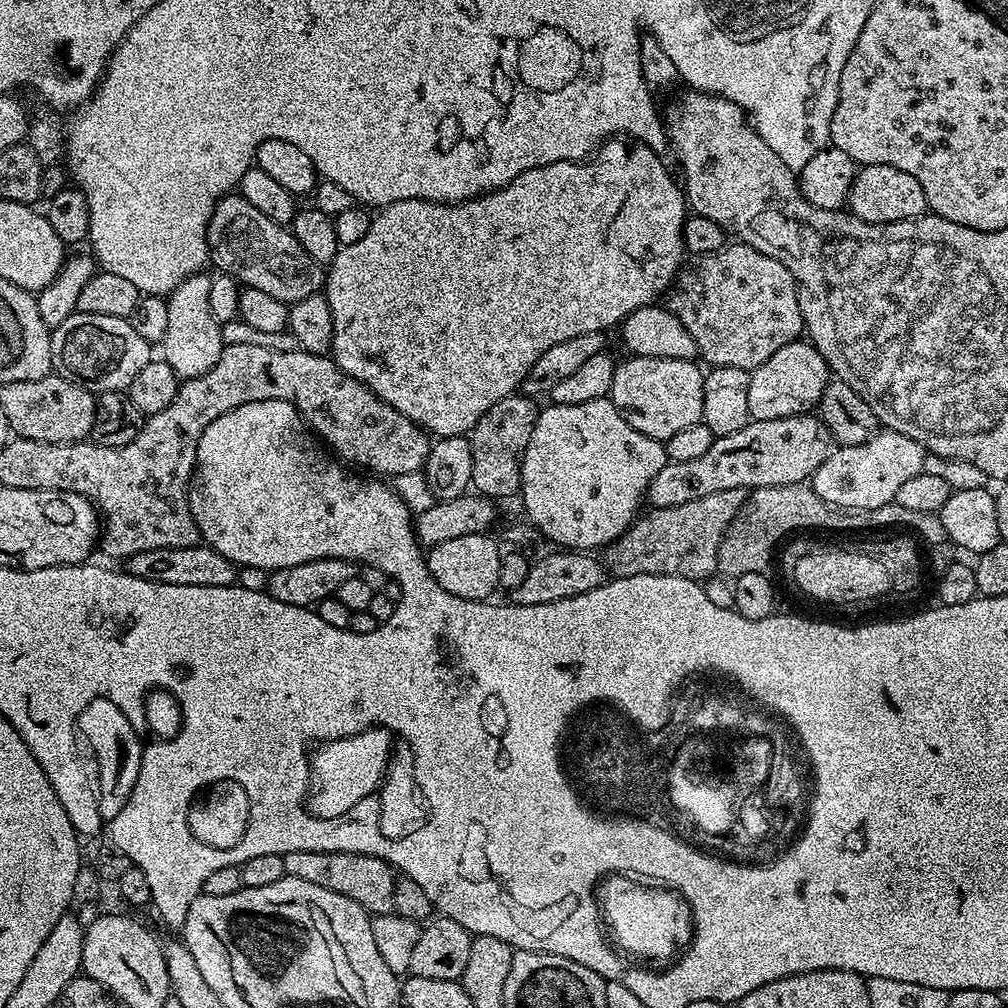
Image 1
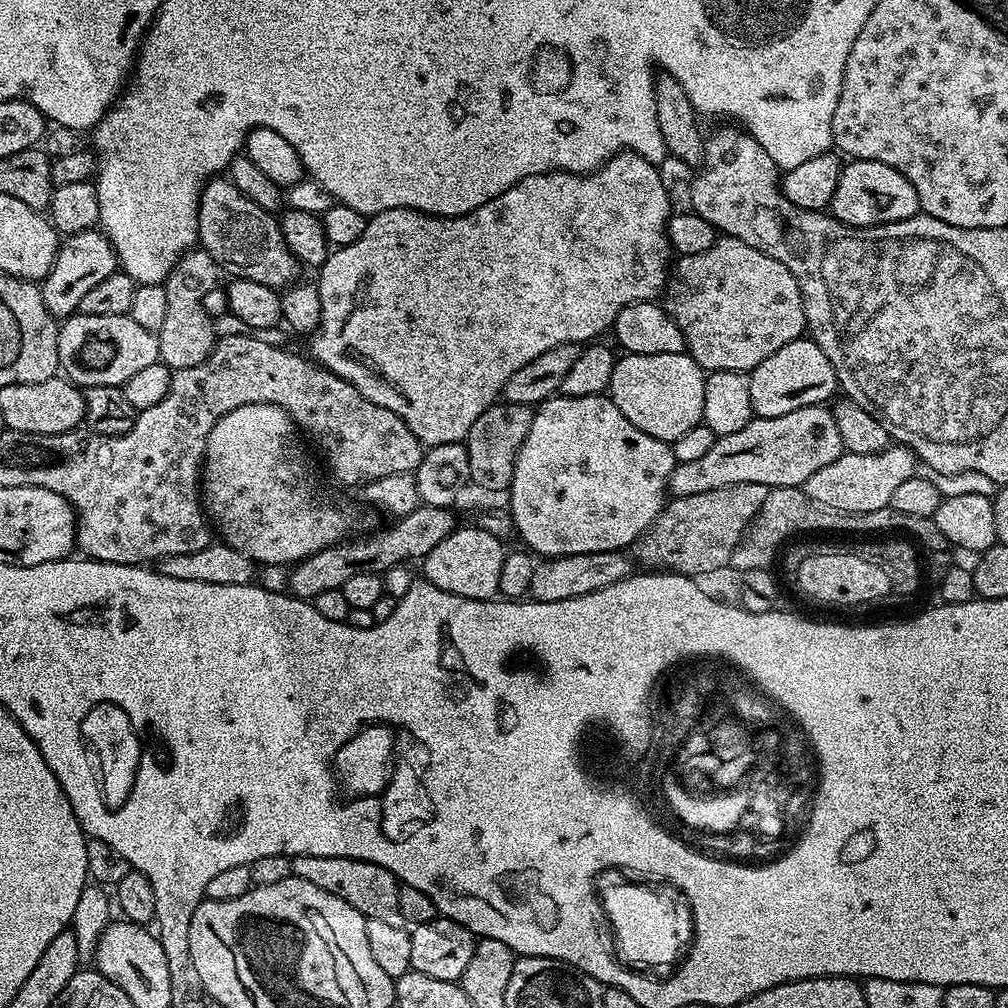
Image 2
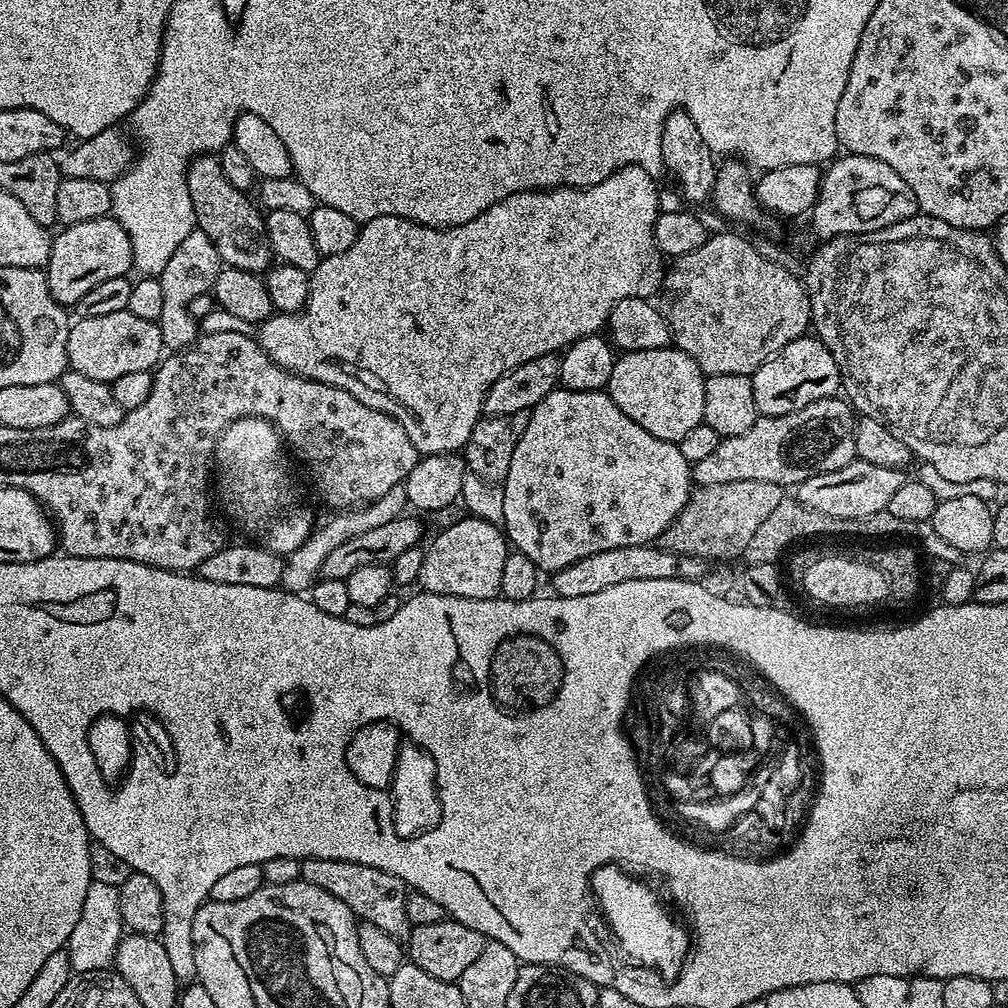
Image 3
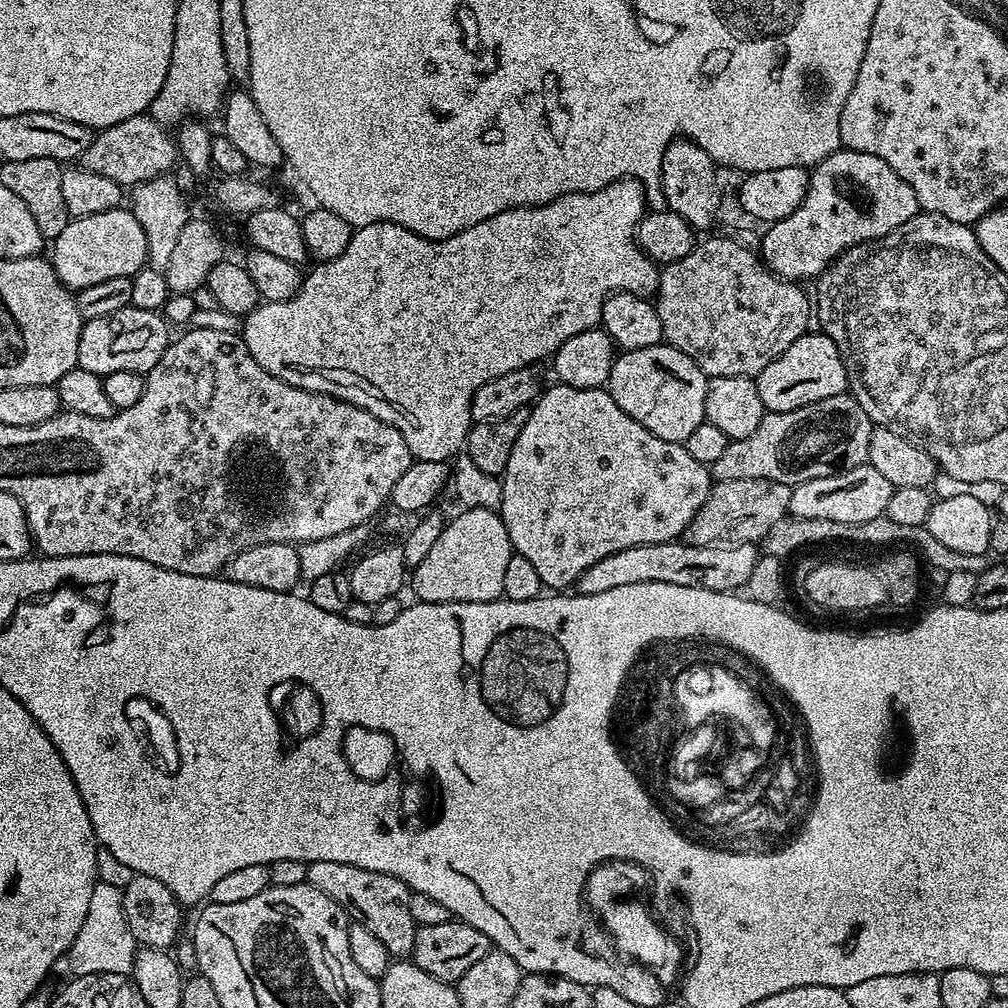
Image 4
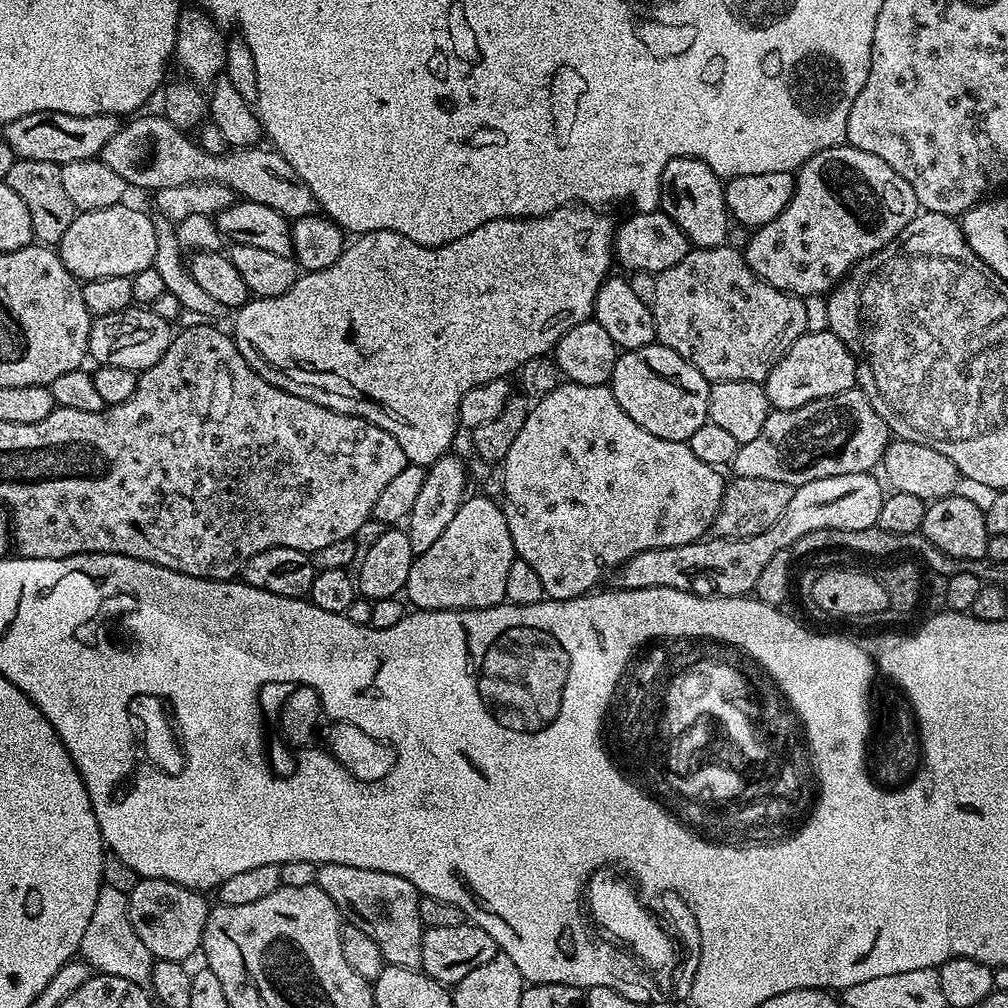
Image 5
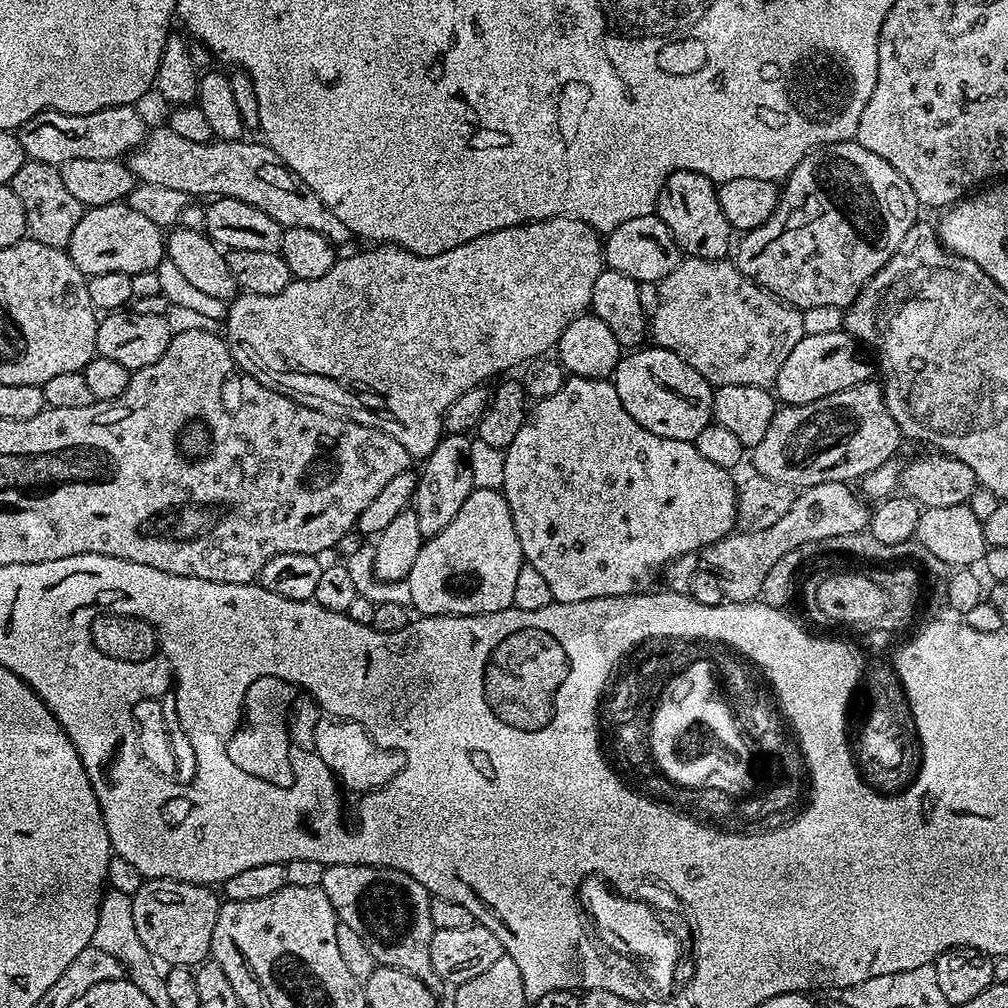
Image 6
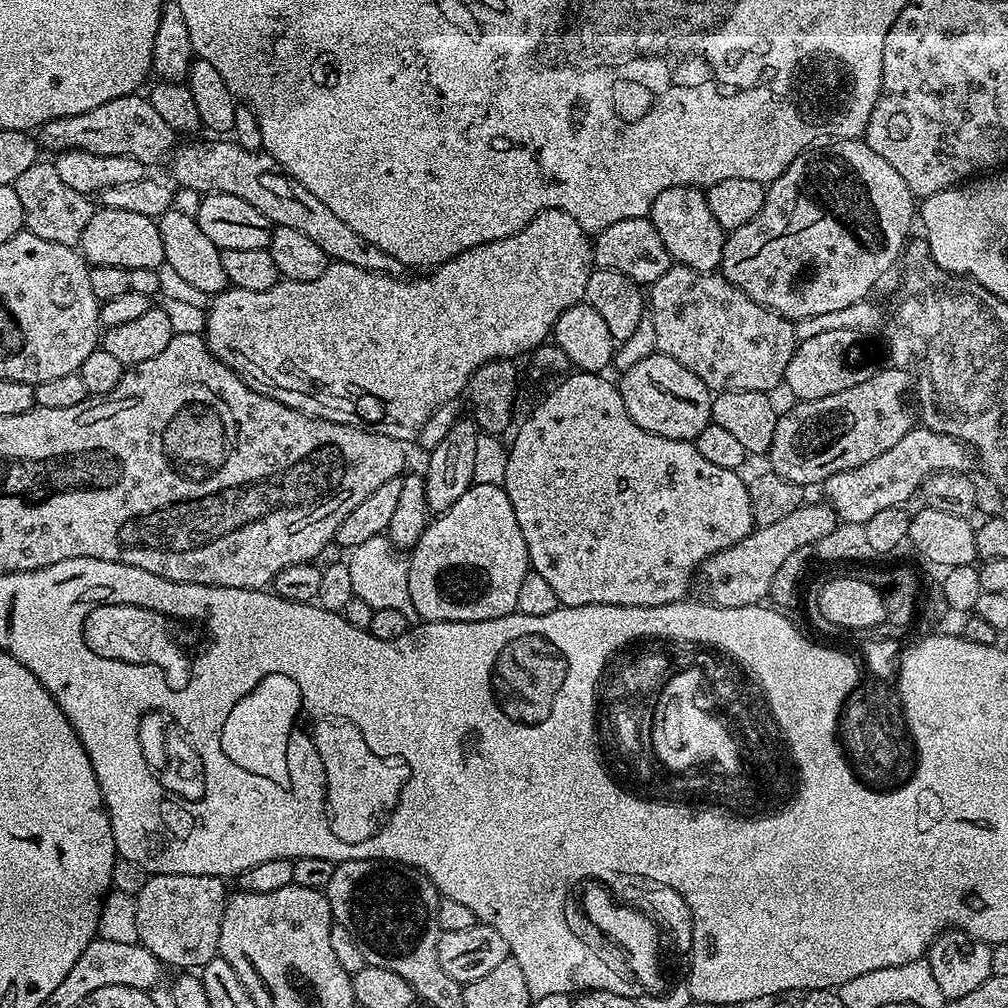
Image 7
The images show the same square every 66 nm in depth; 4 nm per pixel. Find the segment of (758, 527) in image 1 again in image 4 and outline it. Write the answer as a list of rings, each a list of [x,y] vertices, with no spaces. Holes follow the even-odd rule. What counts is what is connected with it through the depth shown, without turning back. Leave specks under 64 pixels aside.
[[[886,515],[870,518],[870,522],[865,524],[830,522],[829,520],[819,520],[818,518],[806,518],[805,520],[785,518],[779,520],[765,534],[762,541],[762,552],[766,556],[788,558],[791,552],[796,552],[799,548],[806,547],[807,544],[824,544],[827,540],[853,540],[856,544],[911,546],[919,553],[927,567],[929,564],[930,567],[937,568],[940,574],[966,570],[970,574],[979,576],[981,572],[985,572],[988,569],[990,563],[989,557],[985,554],[958,554],[958,550],[949,550],[942,542],[938,542],[938,538],[934,538],[934,534],[930,534],[927,526],[901,526],[898,522],[890,522],[890,518]],[[908,544],[913,544],[913,546]]]

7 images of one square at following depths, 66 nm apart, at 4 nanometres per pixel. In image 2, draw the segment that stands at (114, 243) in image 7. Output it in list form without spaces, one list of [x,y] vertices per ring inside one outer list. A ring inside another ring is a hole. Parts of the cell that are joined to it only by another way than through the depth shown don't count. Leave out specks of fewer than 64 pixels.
[[[93,230],[65,236],[59,241],[51,270],[40,284],[42,302],[46,302],[46,310],[50,310],[52,316],[67,318],[79,309],[82,297],[93,286],[98,286],[98,282],[110,278],[117,270],[116,253],[103,232]]]

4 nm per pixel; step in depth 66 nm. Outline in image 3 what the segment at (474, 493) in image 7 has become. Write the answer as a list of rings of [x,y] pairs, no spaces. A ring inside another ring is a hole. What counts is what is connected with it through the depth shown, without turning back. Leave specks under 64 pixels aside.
[[[469,515],[466,520],[456,520],[449,528],[444,528],[432,540],[432,545],[424,548],[422,574],[418,581],[419,587],[426,592],[446,594],[458,598],[478,598],[494,600],[500,596],[502,586],[502,566],[506,563],[510,545],[501,529],[489,521],[480,520]]]

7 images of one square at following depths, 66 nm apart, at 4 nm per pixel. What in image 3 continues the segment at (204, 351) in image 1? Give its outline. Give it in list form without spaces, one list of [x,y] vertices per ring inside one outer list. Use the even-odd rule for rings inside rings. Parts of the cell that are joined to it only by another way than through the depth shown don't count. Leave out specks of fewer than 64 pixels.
[[[197,228],[184,236],[181,245],[174,250],[173,257],[167,260],[158,277],[159,285],[162,286],[162,314],[157,320],[165,349],[172,352],[183,351],[196,342],[198,322],[189,314],[189,302],[196,296],[211,291],[221,267],[219,254],[212,240]]]

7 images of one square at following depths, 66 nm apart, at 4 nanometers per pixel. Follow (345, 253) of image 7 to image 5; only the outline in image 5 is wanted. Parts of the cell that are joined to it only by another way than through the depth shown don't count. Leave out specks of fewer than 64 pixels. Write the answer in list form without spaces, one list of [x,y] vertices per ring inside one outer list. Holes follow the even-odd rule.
[[[144,115],[129,119],[106,142],[98,157],[110,170],[117,171],[129,187],[155,192],[194,181],[216,181],[230,185],[233,192],[243,199],[270,206],[270,210],[278,210],[278,214],[287,216],[289,221],[313,215],[317,211],[314,194],[279,152],[253,146],[231,149],[220,155],[208,154],[197,141],[191,141],[187,133],[177,129],[163,115]]]

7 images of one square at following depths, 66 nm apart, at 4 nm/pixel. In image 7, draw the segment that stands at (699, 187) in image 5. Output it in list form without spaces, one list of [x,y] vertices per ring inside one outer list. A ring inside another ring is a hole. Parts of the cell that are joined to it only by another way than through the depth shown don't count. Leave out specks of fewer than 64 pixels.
[[[683,184],[662,190],[662,194],[654,198],[650,219],[654,230],[658,230],[658,238],[662,238],[662,246],[666,246],[675,263],[685,264],[699,272],[716,272],[719,269],[726,233],[714,219],[703,187]]]

